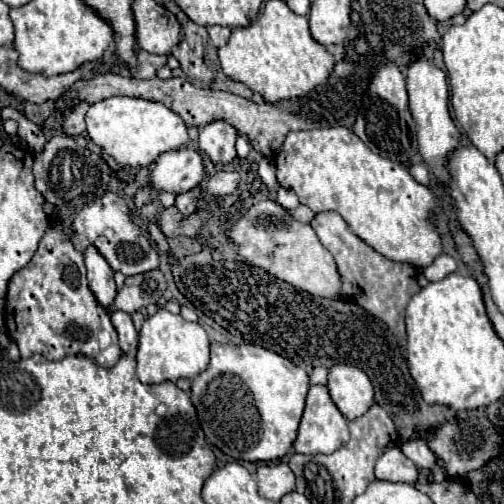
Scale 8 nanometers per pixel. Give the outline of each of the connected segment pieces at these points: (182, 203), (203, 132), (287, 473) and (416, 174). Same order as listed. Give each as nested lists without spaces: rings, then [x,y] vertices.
[[[195,186],[193,190],[179,194],[177,200],[175,200],[175,206],[183,216],[191,216],[195,212],[195,206],[199,204],[199,200],[201,200],[201,188]]]
[[[211,122],[199,130],[199,150],[209,156],[213,164],[231,164],[235,160],[237,130],[223,122]]]
[[[267,462],[257,468],[259,494],[273,502],[279,502],[285,494],[295,490],[295,474],[285,462]]]
[[[427,164],[411,166],[411,176],[413,176],[419,184],[423,184],[423,186],[431,186],[431,174],[429,174]]]

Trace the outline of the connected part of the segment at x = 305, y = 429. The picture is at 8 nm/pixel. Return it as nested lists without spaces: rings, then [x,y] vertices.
[[[311,386],[305,402],[305,414],[293,444],[301,454],[331,454],[349,442],[345,416],[337,410],[327,386]]]

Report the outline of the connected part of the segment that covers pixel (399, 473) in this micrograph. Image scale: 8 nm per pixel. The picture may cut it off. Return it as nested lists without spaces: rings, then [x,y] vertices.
[[[389,448],[377,460],[375,476],[377,476],[377,480],[415,484],[419,478],[419,470],[399,448]]]

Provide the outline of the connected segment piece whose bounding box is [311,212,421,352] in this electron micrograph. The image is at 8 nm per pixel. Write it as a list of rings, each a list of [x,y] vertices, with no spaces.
[[[321,212],[311,220],[313,230],[317,232],[321,244],[333,254],[337,272],[341,274],[341,294],[359,294],[353,300],[371,316],[383,320],[389,332],[397,338],[397,346],[405,352],[405,306],[409,298],[417,294],[417,270],[411,264],[397,264],[377,254],[367,246],[359,236],[351,232],[347,222],[337,212]]]

